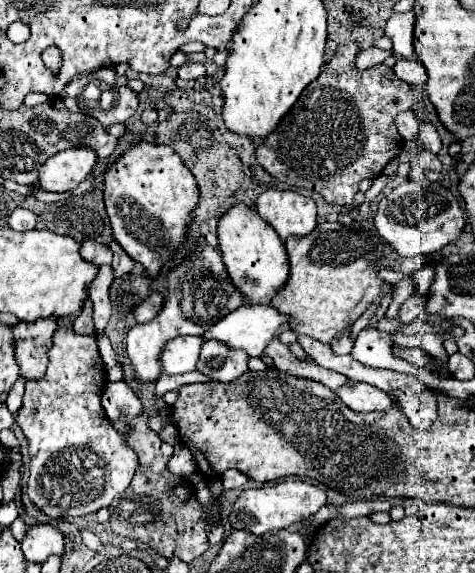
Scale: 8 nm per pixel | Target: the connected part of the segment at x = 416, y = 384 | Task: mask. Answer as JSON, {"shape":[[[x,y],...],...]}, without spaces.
{"shape":[[[299,336],[299,344],[305,348],[305,352],[323,368],[329,368],[329,370],[335,370],[347,378],[353,378],[353,380],[359,380],[359,382],[367,382],[367,384],[373,384],[381,390],[385,390],[387,394],[395,396],[401,406],[403,406],[403,412],[405,416],[411,420],[411,424],[419,430],[429,430],[431,424],[435,422],[437,418],[437,404],[435,404],[435,398],[431,392],[427,392],[427,386],[417,378],[417,376],[411,376],[411,374],[401,374],[401,372],[393,372],[393,370],[379,370],[379,368],[369,368],[361,362],[357,362],[353,356],[337,356],[333,354],[333,350],[327,346],[327,344],[321,344],[313,338],[307,338],[307,336]]]}

